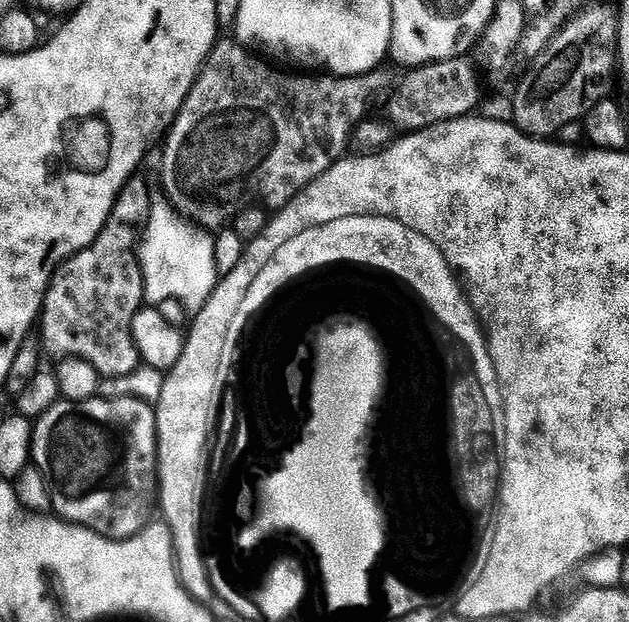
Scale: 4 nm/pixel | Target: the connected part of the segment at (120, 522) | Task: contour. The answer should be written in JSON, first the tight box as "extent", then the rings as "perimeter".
{"extent":[31,395,159,541],"perimeter":[[[100,395],[86,401],[58,399],[36,418],[31,461],[49,484],[51,509],[56,516],[70,525],[81,525],[100,537],[119,541],[144,533],[159,509],[157,414],[152,404],[137,397],[127,401],[117,397],[117,405],[105,405],[108,399]]]}

